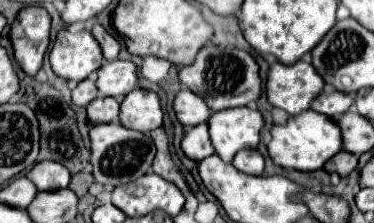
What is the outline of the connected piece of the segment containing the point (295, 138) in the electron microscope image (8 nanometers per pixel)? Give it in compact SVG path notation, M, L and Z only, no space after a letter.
M313 110L301 112L299 116L289 116L287 124L273 126L271 128L271 142L267 144L269 156L277 166L289 168L289 170L301 170L301 172L313 172L325 166L327 160L331 160L337 152L343 150L341 140L341 128L337 122L329 120L327 116L321 116Z

